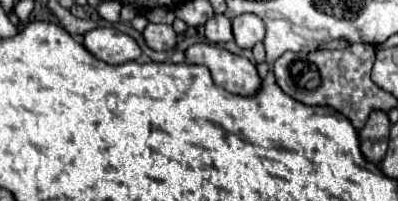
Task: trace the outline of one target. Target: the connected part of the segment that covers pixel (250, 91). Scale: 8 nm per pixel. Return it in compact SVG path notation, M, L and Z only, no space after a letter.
M196 43L190 45L184 51L184 55L186 55L186 63L208 67L214 83L222 85L230 93L254 95L262 85L262 79L258 77L254 63L250 63L246 57L232 55L230 51L220 49L216 45Z

